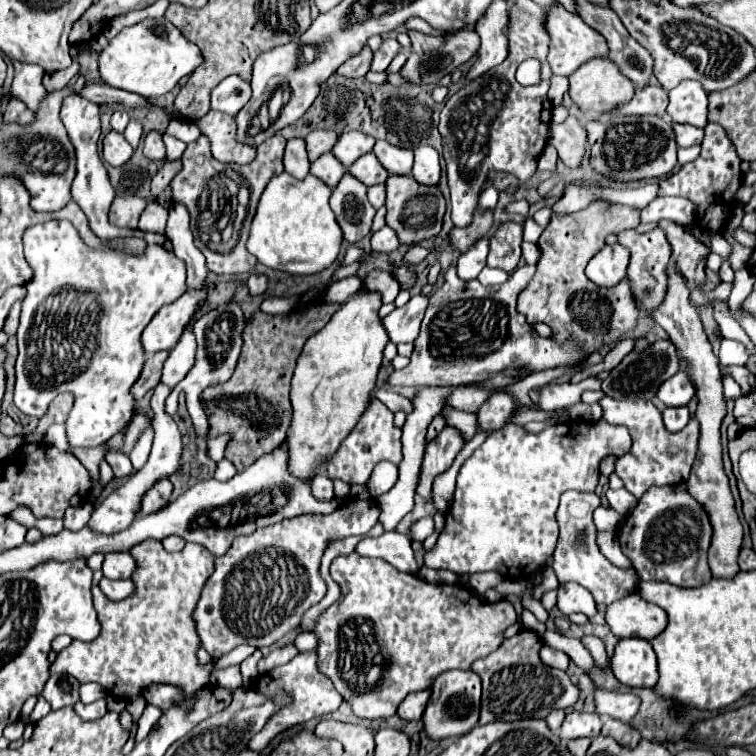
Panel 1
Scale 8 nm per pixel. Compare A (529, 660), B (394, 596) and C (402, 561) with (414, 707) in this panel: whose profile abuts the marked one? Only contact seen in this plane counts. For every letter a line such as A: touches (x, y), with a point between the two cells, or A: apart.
A: apart
B: touches (407, 695)
C: apart

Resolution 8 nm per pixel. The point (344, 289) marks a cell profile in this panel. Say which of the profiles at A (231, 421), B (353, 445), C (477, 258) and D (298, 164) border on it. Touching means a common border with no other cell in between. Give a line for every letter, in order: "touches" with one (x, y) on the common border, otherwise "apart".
A: touches (328, 303)
B: apart
C: apart
D: apart

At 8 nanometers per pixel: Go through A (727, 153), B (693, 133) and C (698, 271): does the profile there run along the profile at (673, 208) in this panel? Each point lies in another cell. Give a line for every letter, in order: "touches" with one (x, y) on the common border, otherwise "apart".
A: touches (686, 199)
B: apart
C: touches (673, 221)

